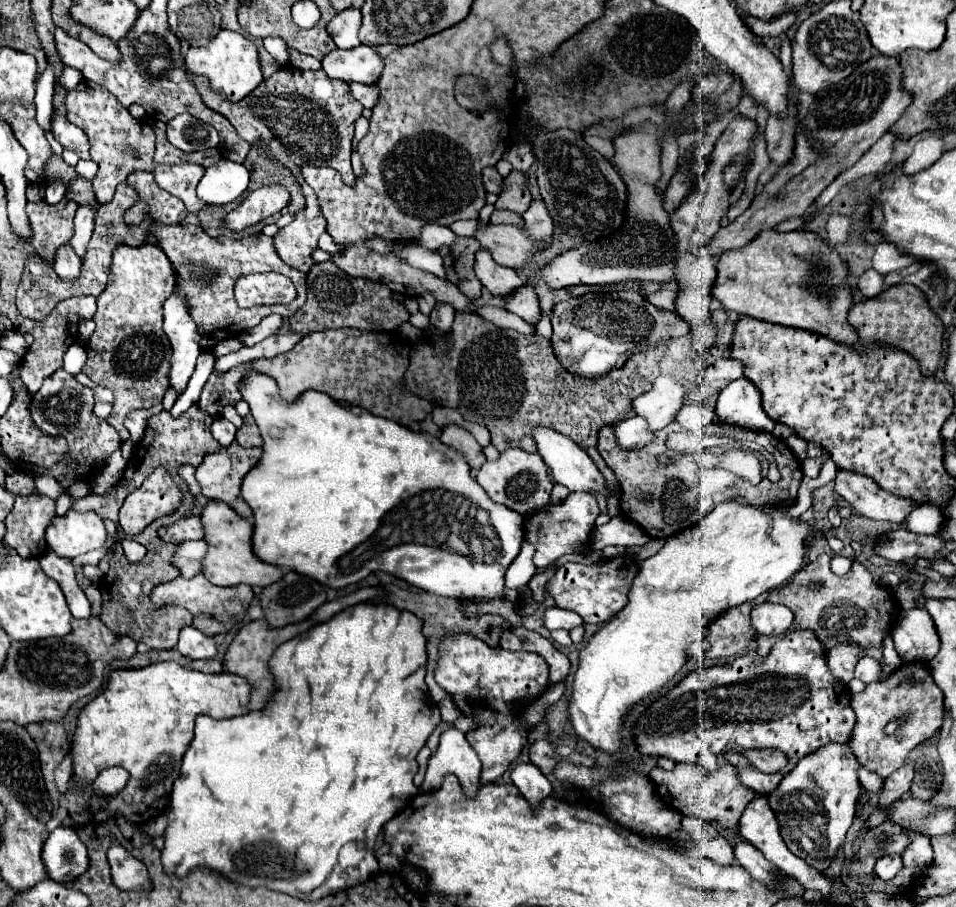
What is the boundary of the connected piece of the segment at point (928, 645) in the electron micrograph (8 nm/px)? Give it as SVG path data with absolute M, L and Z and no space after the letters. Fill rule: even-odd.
M924 608L902 612L892 626L892 638L902 662L908 664L914 660L930 662L940 648L940 638L934 620Z

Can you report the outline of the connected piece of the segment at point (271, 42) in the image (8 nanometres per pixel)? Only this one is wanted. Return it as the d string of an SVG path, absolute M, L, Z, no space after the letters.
M264 38L264 46L274 56L274 60L278 60L282 66L290 64L288 46L286 46L286 42L282 38Z

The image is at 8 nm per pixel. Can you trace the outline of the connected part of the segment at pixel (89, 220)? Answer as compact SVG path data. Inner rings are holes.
M90 204L78 206L78 212L76 212L76 218L74 218L72 244L74 244L74 250L80 258L86 254L86 244L92 236L92 230L94 230L94 218L96 218L94 206L90 206Z

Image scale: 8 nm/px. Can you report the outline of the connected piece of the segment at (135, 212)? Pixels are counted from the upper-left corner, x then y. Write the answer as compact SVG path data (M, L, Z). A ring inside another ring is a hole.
M138 202L128 214L126 214L126 224L140 224L142 222L142 216L146 214L146 204L144 202Z

